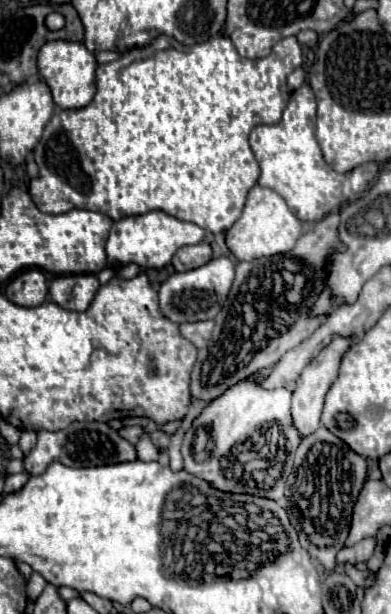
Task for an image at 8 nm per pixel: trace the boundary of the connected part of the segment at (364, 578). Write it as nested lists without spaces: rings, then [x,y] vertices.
[[[345,565],[345,573],[355,581],[357,587],[367,589],[375,583],[375,575],[371,571],[359,571],[355,565]]]

